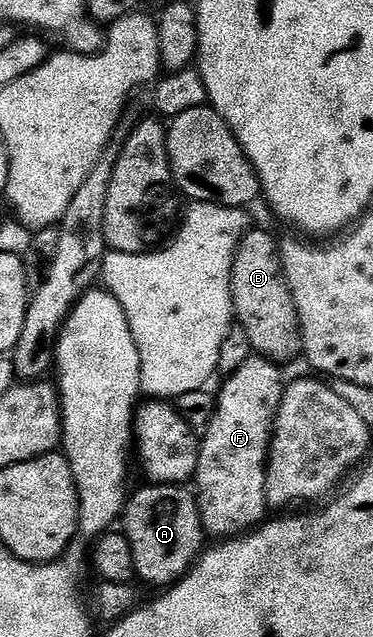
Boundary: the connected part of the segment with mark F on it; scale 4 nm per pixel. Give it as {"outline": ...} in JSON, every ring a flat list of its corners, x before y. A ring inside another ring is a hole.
{"outline":[[252,357,237,369,237,373,222,380,223,388,217,391,215,412,208,421,198,444,198,459,193,476,194,490,197,492,199,516,203,530,212,540,226,541,242,537,248,531,254,531,268,518,267,494,267,460,271,450,271,431,275,428,275,414,281,405,285,378,278,366,262,357]]}

